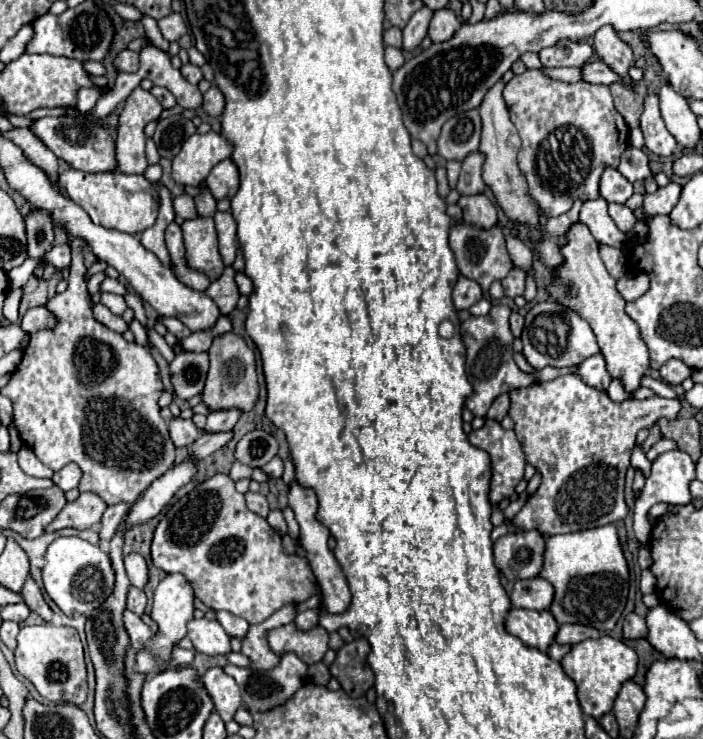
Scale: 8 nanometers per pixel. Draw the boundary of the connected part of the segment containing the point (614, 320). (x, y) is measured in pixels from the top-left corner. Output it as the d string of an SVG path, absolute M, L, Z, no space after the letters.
M576 222L568 228L568 244L560 248L564 256L564 264L556 268L556 276L548 284L548 294L566 308L572 308L578 316L582 316L594 330L598 346L606 358L608 372L612 378L620 378L626 392L634 392L640 386L640 378L648 368L648 350L644 340L640 338L638 324L624 312L624 298L616 290L616 280L608 274L600 254L598 244L592 240L592 234L584 224Z

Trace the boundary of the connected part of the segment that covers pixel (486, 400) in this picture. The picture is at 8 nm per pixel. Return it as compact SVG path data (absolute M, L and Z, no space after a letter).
M492 306L488 316L472 316L468 320L462 322L460 326L460 334L462 340L466 344L466 374L468 374L468 382L472 384L472 394L466 398L466 408L474 414L474 416L486 416L490 404L504 392L510 392L514 388L520 386L530 386L544 380L554 380L562 374L570 374L576 372L578 366L568 366L568 368L544 368L544 372L522 372L514 358L512 358L512 332L510 332L510 324L508 324L508 316L510 316L510 308L508 306Z

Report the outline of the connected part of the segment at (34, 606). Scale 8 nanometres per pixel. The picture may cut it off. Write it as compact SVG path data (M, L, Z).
M32 578L26 580L20 596L22 596L22 600L28 604L28 608L30 608L32 612L36 612L38 616L42 616L46 622L52 620L52 614L54 614L54 612L50 610L50 606L48 606L46 600L42 598L42 592L40 592L40 588L36 586L36 582L34 582Z

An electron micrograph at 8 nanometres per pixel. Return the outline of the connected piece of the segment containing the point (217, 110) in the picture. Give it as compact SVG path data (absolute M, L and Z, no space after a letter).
M216 84L210 86L210 90L204 94L204 104L202 110L208 116L220 116L224 112L224 96Z

